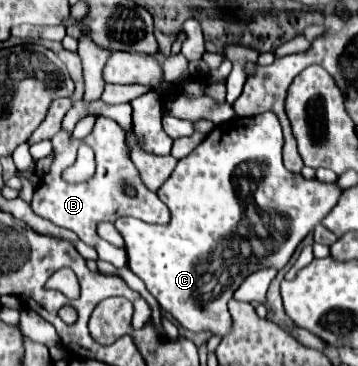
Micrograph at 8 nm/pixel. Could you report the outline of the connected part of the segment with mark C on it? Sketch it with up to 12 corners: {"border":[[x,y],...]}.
{"border":[[276,115],[216,125],[122,217],[130,271],[192,333],[228,335],[338,183],[290,175]]}

